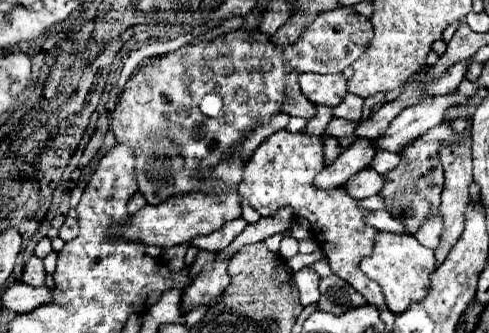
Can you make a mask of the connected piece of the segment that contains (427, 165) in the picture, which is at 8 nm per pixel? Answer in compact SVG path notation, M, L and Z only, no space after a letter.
M443 121L441 125L429 129L421 139L417 139L417 143L413 143L413 147L407 147L403 151L403 161L399 167L395 167L393 171L389 171L385 175L387 183L381 191L381 195L385 197L389 209L411 209L415 215L409 223L405 223L405 229L409 233L415 233L421 225L421 221L439 209L439 197L443 191L443 167L439 163L439 149L447 143L457 143L459 135L455 133L455 129L451 127L453 121Z

